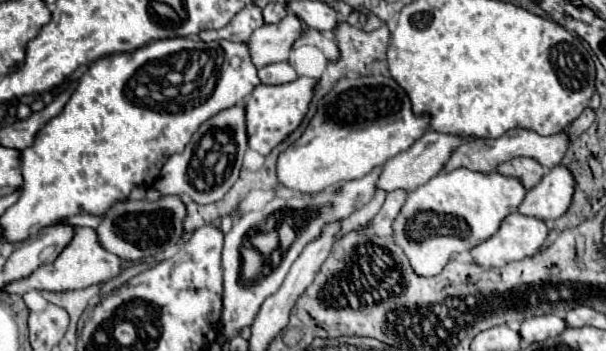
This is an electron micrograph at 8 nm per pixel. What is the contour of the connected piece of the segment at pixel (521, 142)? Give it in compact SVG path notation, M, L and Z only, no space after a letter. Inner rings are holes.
M509 129L509 133L505 133L505 137L499 137L499 139L493 139L493 141L485 141L483 139L475 139L475 141L469 141L461 147L457 147L451 155L451 159L447 161L443 173L447 171L453 171L457 167L467 167L471 171L481 171L481 173L491 173L495 171L495 167L503 161L511 161L515 157L531 157L535 161L539 161L543 167L555 167L561 163L561 159L565 157L569 149L569 133L567 131L561 131L561 133L555 133L555 135L539 135L539 133L533 133L531 129Z

